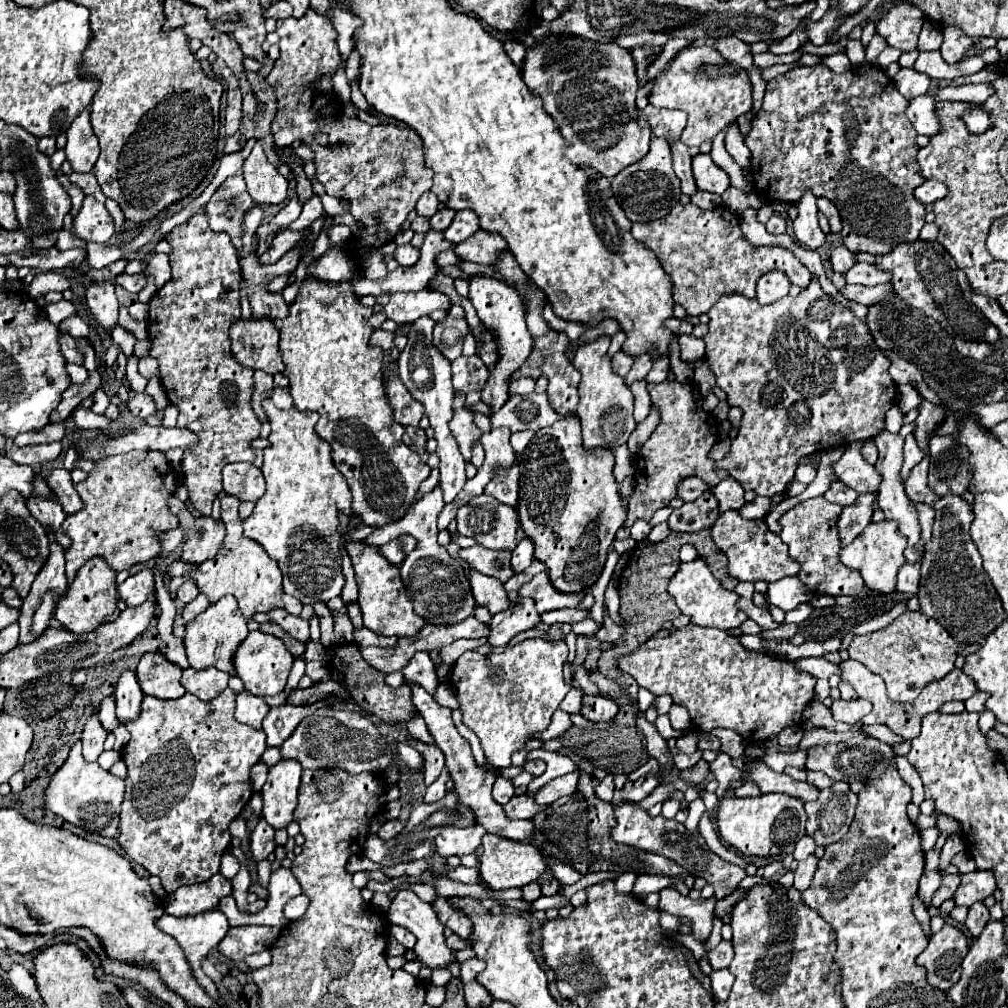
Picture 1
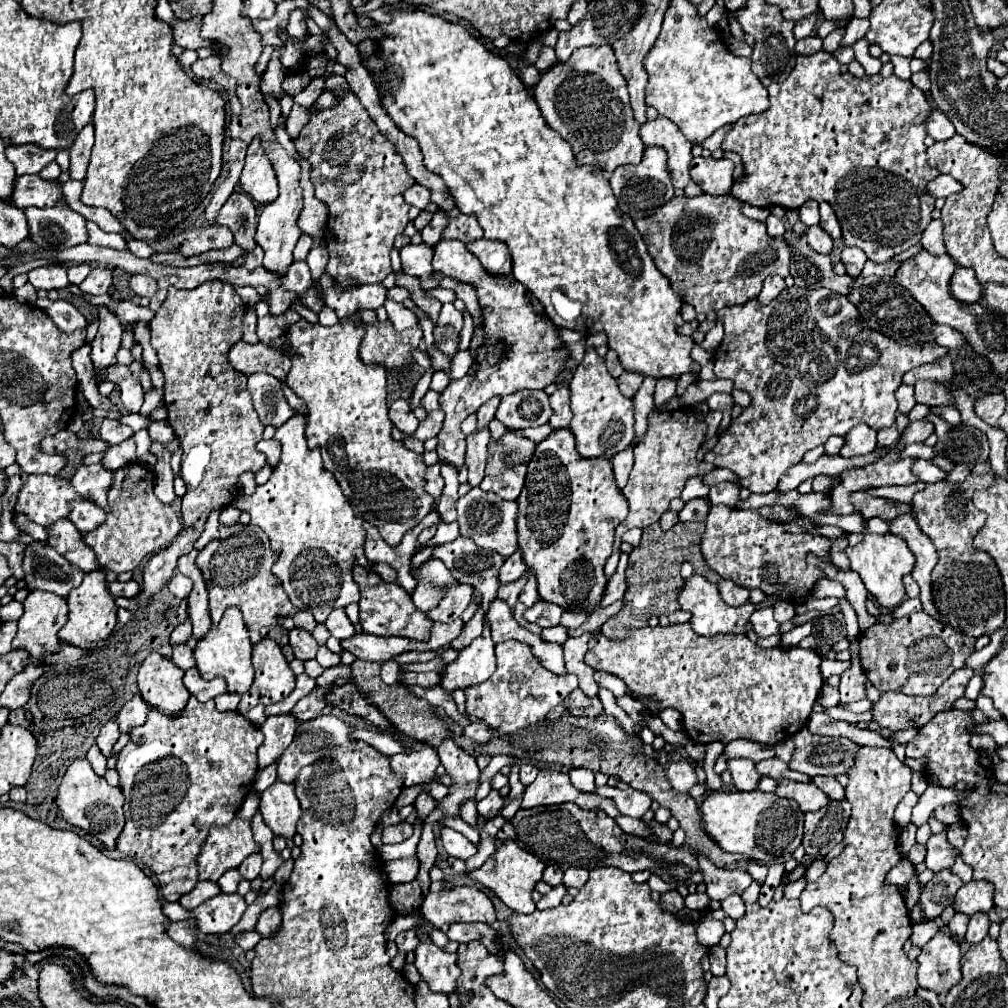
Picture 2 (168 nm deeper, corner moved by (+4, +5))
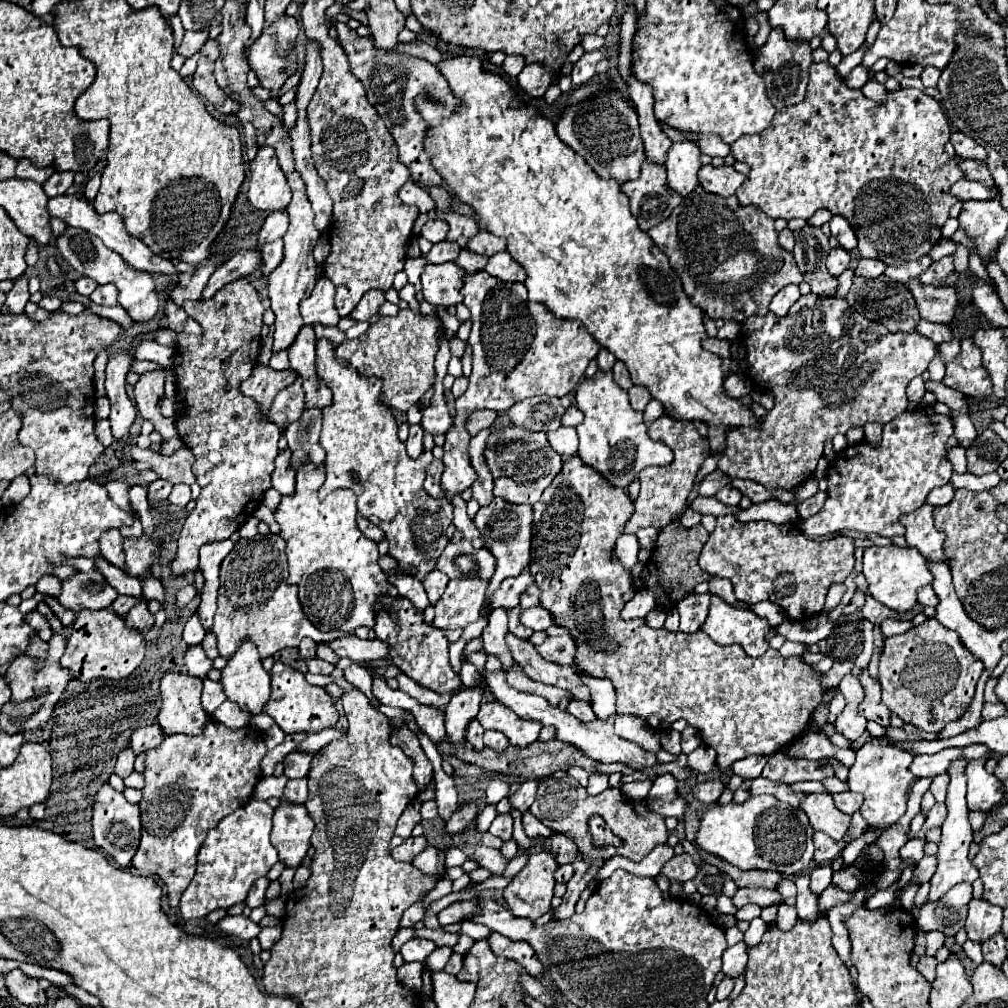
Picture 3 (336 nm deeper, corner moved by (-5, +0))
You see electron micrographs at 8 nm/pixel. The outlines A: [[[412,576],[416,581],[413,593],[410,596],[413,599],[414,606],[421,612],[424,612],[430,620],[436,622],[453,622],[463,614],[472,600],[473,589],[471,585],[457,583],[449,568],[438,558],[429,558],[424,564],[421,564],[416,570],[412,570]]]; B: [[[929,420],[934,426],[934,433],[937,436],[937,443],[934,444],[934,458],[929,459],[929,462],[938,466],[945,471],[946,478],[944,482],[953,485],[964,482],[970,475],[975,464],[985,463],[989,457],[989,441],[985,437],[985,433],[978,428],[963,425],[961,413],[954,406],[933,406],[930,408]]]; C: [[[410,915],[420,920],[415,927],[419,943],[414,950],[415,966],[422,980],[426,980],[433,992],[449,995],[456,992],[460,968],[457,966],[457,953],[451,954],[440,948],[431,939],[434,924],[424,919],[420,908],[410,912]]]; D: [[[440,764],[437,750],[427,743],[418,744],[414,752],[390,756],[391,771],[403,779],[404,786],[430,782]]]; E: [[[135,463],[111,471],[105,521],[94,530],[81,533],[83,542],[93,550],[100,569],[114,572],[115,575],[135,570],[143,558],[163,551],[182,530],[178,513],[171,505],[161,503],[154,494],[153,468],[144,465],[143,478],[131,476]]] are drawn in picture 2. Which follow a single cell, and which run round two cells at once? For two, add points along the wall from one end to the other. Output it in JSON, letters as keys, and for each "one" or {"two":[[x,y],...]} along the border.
{"A":{"two":[[458,583],[453,585],[438,604],[425,614]]},"B":{"two":[[933,414],[935,413],[954,425],[961,424]]},"C":"one","D":"one","E":"one"}

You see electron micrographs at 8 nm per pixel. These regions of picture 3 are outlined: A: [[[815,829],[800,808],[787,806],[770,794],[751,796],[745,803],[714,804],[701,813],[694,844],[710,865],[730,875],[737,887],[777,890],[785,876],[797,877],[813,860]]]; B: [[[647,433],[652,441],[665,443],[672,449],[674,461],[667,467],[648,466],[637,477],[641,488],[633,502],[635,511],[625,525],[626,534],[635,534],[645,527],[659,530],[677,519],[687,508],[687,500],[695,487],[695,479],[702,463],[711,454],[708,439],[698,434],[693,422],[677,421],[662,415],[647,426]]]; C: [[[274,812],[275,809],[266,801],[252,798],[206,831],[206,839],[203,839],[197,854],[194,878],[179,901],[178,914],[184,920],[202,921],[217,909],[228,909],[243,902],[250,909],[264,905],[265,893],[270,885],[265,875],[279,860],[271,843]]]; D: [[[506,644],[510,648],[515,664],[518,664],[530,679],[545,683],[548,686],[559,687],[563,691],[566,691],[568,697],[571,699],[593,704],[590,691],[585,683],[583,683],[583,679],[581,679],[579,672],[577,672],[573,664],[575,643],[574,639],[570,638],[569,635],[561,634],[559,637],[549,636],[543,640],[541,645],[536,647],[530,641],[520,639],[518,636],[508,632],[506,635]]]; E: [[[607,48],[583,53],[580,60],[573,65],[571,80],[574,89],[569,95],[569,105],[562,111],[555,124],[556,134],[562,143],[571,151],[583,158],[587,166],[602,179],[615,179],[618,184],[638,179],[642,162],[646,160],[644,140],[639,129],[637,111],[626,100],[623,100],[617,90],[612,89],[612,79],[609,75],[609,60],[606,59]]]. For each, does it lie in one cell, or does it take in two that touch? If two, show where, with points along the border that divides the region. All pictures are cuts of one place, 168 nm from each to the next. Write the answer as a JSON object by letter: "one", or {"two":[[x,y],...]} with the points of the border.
{"A":{"two":[[698,850],[701,849],[718,856],[744,870],[775,870],[784,876]]},"B":"one","C":{"two":[[264,876],[261,876],[249,888],[245,901]]},"D":{"two":[[536,647],[535,650],[547,661],[555,662],[559,665],[572,664]]},"E":{"two":[[605,58],[602,58],[596,64],[596,76],[590,82],[574,88]]}}

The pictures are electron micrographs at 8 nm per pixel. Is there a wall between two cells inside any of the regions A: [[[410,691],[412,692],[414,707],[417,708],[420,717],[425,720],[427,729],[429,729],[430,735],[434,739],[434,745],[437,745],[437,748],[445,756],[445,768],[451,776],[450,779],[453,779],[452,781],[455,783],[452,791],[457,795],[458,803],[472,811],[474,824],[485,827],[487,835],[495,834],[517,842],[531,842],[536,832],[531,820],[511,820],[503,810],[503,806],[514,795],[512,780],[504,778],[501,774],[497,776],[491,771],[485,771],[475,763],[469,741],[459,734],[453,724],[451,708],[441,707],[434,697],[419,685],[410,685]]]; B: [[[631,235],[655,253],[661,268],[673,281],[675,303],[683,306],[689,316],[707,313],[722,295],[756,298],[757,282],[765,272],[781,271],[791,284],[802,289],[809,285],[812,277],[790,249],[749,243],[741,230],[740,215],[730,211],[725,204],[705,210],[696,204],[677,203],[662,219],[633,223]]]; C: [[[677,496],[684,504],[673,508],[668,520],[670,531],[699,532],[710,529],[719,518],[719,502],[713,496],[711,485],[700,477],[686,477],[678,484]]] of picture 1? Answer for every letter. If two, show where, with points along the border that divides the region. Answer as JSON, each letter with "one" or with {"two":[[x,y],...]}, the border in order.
{"A":{"two":[[497,776],[491,787],[491,796],[502,806]]},"B":"one","C":{"two":[[711,490],[705,490],[695,500],[684,502]]}}

